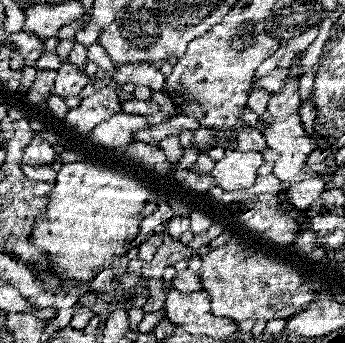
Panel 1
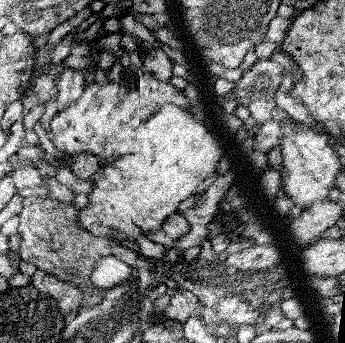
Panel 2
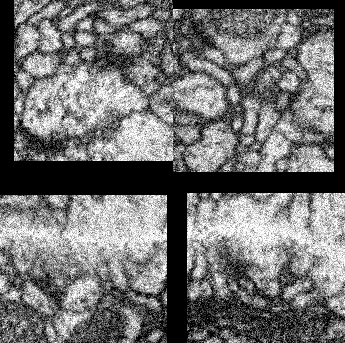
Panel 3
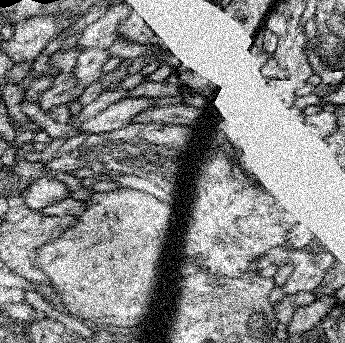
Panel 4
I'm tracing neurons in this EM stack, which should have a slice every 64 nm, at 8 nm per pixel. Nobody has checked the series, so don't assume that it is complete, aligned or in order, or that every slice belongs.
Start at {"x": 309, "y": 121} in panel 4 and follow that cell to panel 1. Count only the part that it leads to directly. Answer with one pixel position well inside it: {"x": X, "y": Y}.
{"x": 304, "y": 195}

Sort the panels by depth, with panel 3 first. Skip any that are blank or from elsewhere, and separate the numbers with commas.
3, 2, 1, 4

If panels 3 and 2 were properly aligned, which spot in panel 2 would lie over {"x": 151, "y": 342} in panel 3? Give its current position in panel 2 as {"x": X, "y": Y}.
{"x": 169, "y": 290}

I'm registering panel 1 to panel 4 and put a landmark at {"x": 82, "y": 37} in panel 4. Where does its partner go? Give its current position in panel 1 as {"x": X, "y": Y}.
{"x": 74, "y": 37}

